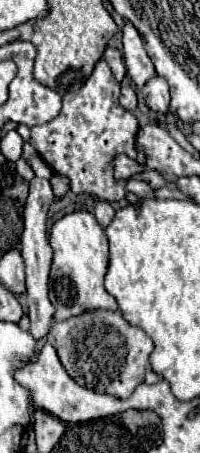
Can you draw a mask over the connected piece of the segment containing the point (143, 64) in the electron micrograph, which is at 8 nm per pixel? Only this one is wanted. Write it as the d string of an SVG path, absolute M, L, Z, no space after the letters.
M125 22L123 28L123 56L125 56L127 74L131 76L137 88L143 88L155 76L155 68L145 52L141 34L131 22Z

